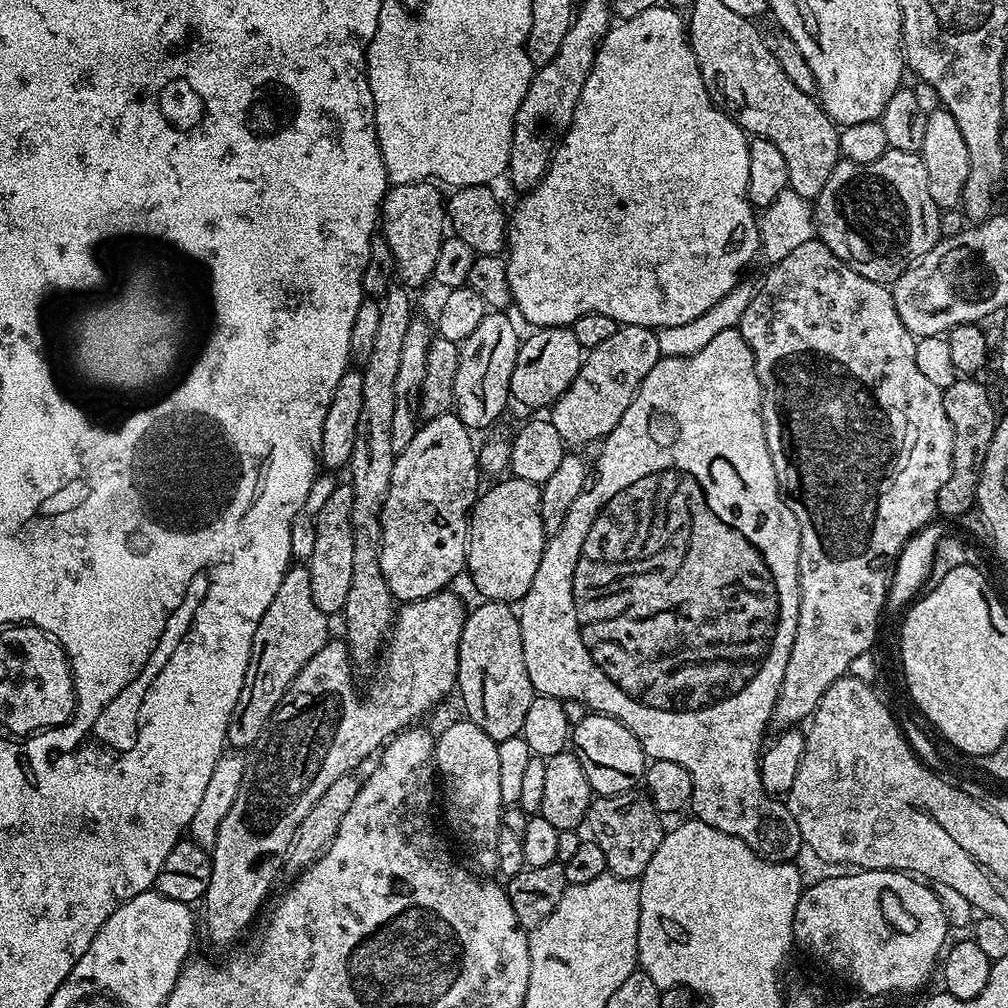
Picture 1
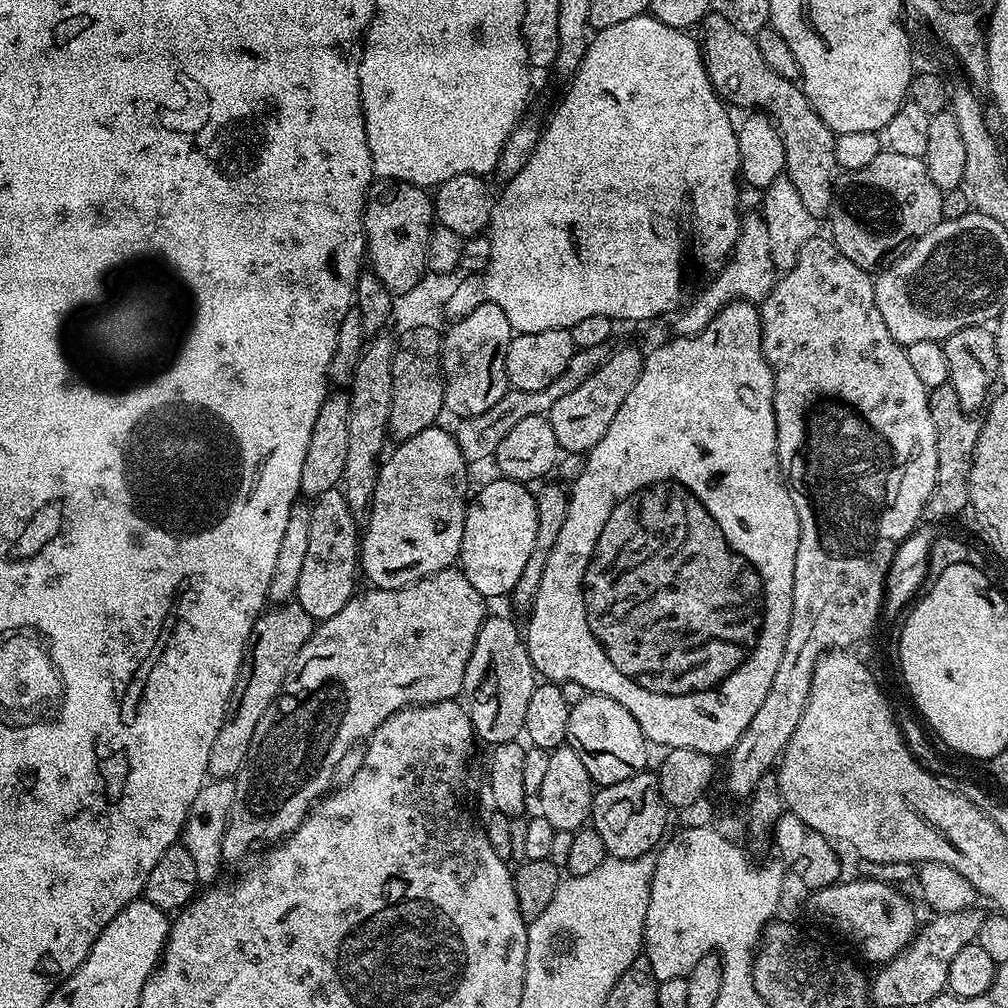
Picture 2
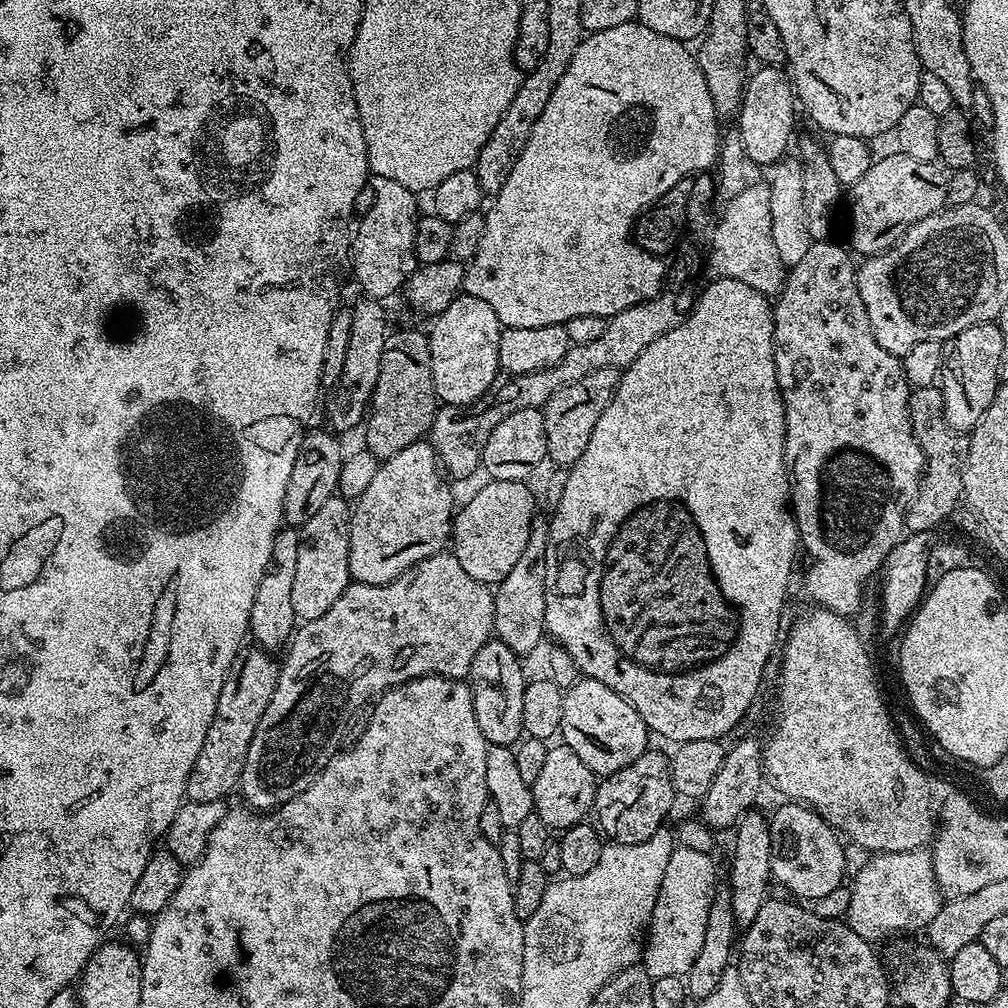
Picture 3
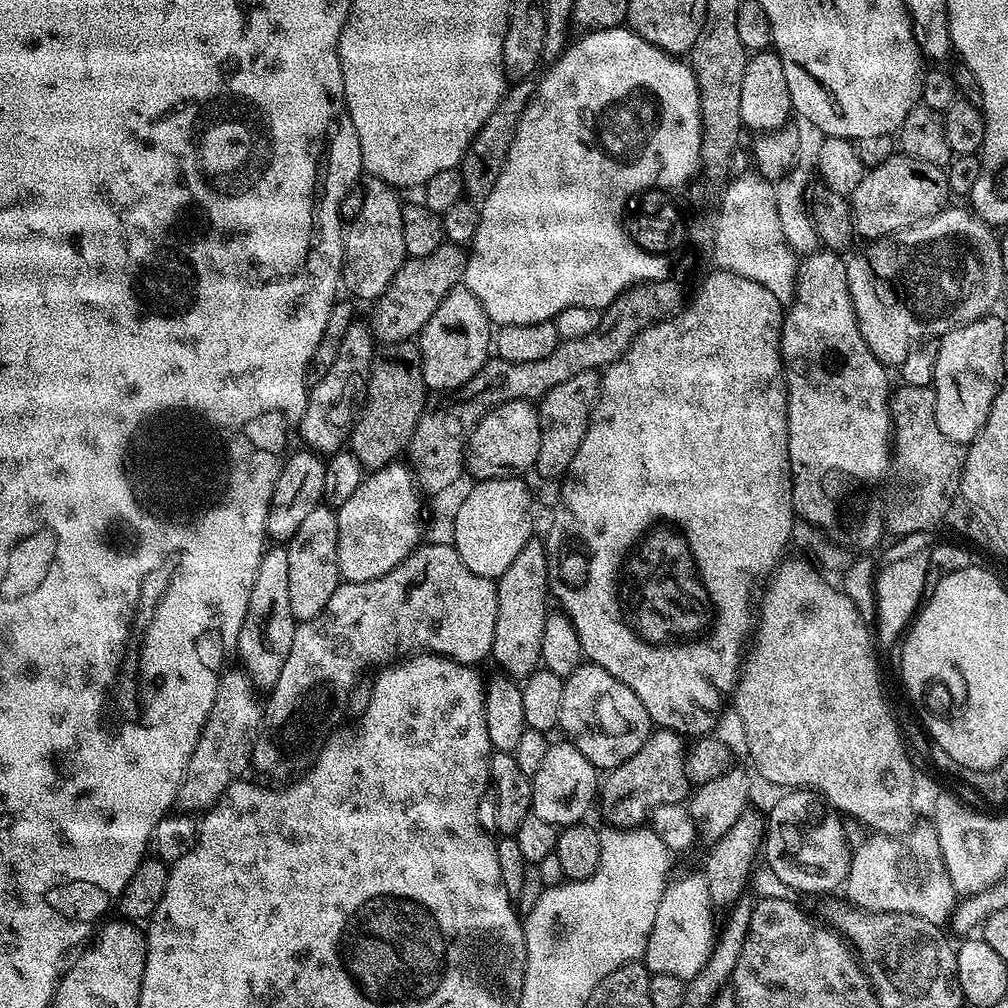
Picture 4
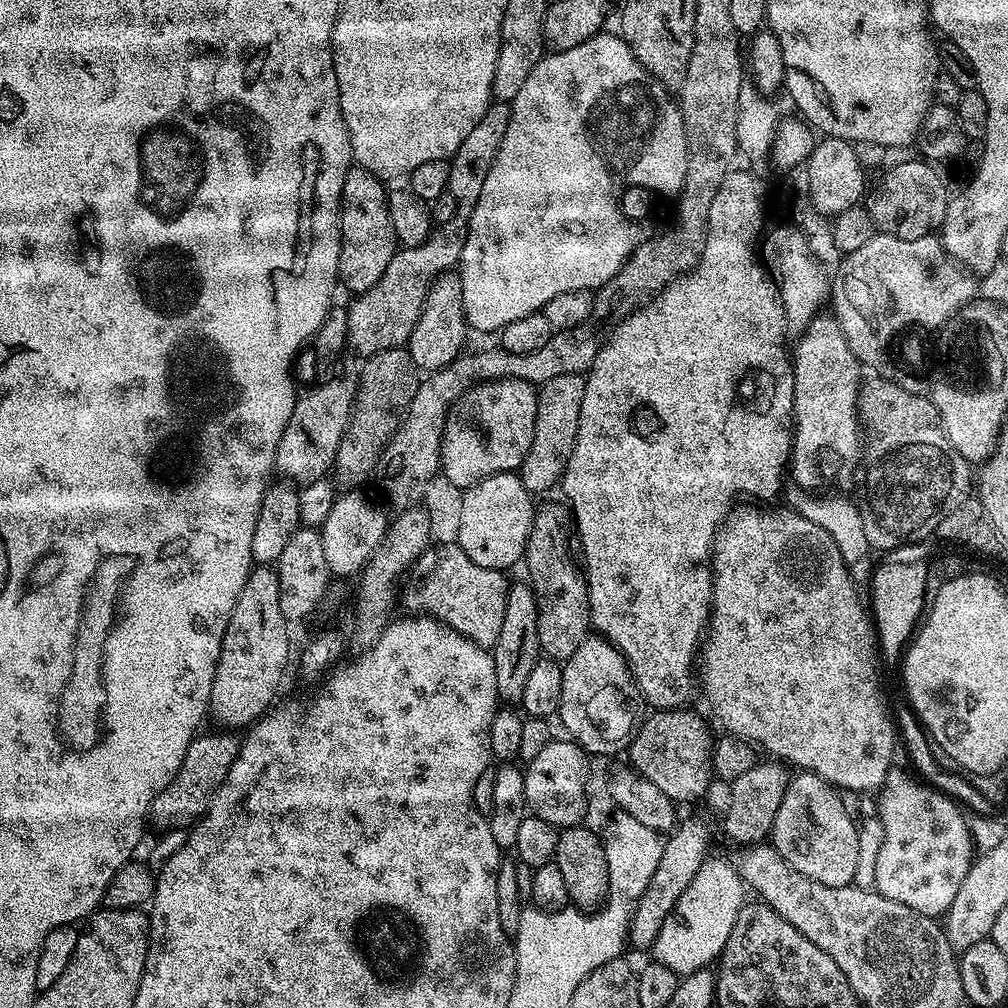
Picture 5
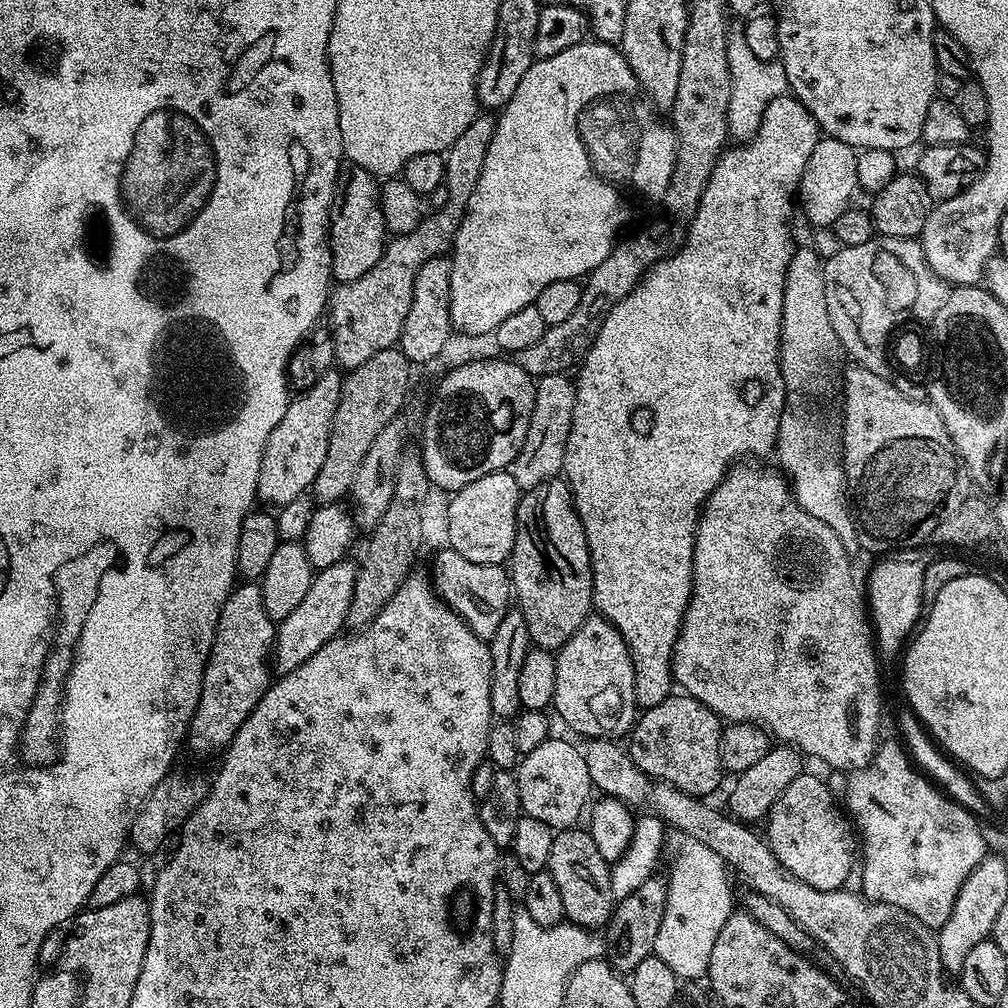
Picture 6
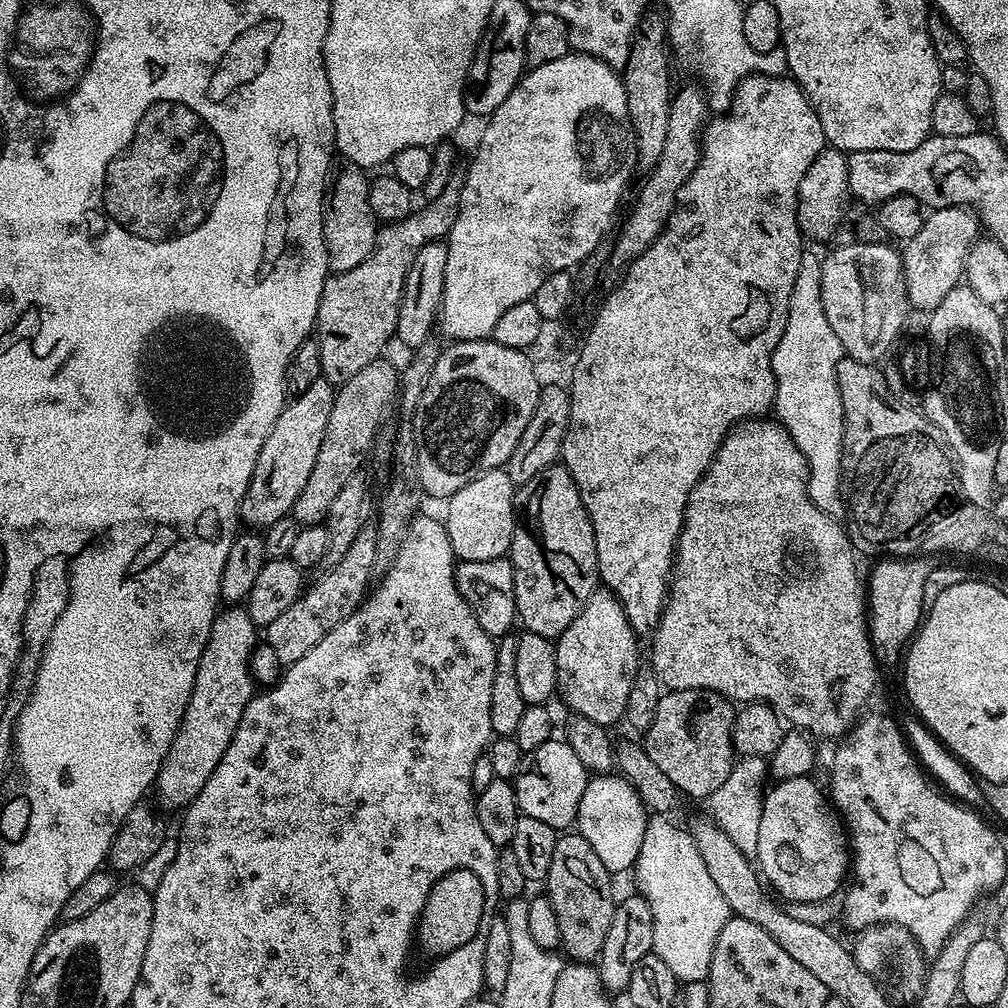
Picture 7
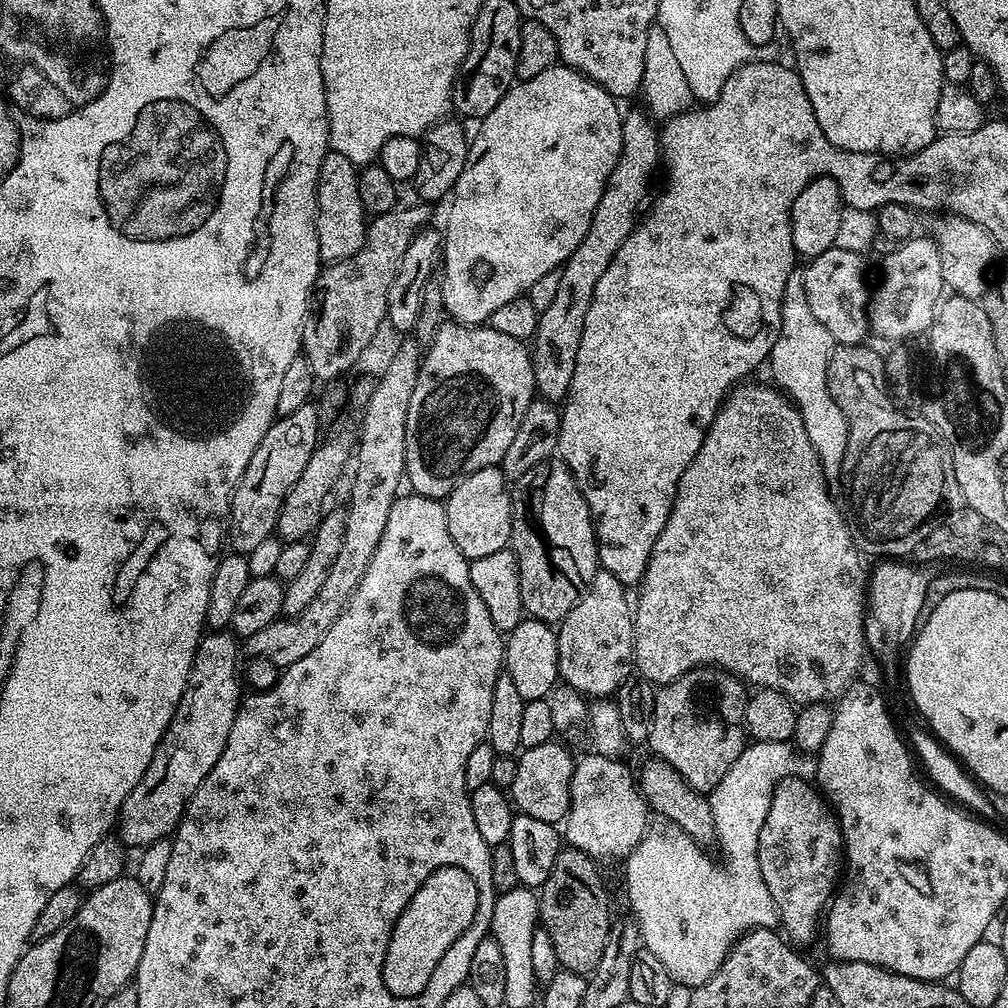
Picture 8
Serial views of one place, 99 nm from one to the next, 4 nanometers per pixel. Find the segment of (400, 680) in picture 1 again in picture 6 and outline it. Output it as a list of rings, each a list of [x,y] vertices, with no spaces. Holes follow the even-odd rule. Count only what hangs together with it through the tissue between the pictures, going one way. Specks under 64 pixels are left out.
[[[441,548],[436,556],[436,569],[430,573],[437,596],[460,615],[460,619],[470,626],[470,630],[474,630],[480,640],[491,641],[502,618],[506,618],[508,609],[514,604],[509,569],[504,564],[470,562],[470,558],[462,558],[462,554],[458,554],[453,548]]]

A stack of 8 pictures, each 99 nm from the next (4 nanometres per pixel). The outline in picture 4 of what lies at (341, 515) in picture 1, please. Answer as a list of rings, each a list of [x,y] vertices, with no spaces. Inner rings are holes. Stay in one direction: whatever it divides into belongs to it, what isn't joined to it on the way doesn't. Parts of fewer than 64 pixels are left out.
[[[321,506],[294,530],[286,542],[290,566],[290,610],[297,622],[314,618],[330,602],[330,594],[342,583],[338,570],[338,518],[331,507]]]

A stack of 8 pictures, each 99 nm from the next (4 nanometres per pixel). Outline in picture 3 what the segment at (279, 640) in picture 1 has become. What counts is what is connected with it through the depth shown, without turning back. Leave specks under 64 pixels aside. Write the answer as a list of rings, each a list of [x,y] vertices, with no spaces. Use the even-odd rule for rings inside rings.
[[[245,646],[228,667],[222,690],[218,694],[214,722],[210,722],[210,730],[206,730],[206,742],[186,782],[184,795],[191,803],[224,800],[227,792],[231,788],[233,791],[239,785],[242,766],[246,766],[246,754],[250,750],[254,730],[258,730],[258,722],[266,706],[270,706],[270,698],[274,698],[274,686],[280,677],[280,664],[272,660],[275,659],[263,648]]]

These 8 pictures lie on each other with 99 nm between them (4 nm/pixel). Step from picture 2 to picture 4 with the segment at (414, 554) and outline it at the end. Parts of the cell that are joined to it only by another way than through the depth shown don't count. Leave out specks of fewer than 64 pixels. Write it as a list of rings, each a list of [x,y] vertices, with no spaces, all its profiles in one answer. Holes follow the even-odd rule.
[[[393,462],[363,477],[354,494],[335,509],[341,581],[370,582],[382,578],[414,551],[422,540],[420,499],[421,493],[407,463]]]

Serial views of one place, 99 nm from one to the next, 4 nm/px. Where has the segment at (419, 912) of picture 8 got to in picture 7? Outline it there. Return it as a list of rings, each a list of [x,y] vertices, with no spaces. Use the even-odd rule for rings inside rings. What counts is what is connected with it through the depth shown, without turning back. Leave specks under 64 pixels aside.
[[[456,868],[439,879],[431,888],[417,921],[416,938],[430,956],[440,956],[464,945],[483,927],[485,891],[476,872]]]

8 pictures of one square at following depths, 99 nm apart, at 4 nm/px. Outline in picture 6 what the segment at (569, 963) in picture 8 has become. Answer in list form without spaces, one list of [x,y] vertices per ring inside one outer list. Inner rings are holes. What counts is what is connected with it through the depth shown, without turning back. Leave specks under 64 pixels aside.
[[[573,826],[557,831],[554,846],[550,850],[547,871],[551,872],[555,884],[558,885],[558,894],[562,894],[567,923],[589,930],[600,930],[612,919],[612,870],[606,858],[599,853],[598,846],[588,830]]]

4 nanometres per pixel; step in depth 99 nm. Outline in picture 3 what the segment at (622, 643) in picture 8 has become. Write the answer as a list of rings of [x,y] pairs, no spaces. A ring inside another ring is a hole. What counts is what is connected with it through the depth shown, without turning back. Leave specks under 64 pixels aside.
[[[587,678],[577,680],[565,691],[562,726],[558,736],[600,778],[630,766],[650,748],[650,733],[646,722],[642,722],[638,710],[634,710],[631,702],[622,698],[622,694],[610,690],[610,686],[602,686],[602,682]]]

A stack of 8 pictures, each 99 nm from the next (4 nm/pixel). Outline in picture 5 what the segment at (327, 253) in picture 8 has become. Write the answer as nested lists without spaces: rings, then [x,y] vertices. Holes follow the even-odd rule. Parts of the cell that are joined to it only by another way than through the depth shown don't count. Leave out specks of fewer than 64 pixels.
[[[354,166],[346,174],[344,194],[340,206],[340,257],[338,258],[338,280],[352,291],[359,294],[370,290],[378,278],[390,266],[390,258],[398,250],[394,222],[390,222],[388,193],[385,181],[375,176],[370,170]]]

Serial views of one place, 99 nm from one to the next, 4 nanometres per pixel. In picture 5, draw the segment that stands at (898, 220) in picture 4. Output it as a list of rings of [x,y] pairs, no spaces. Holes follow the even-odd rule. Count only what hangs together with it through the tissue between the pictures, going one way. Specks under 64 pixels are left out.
[[[915,159],[894,165],[877,182],[876,189],[873,192],[871,189],[866,196],[866,207],[873,229],[903,240],[913,240],[935,233],[944,223],[950,199],[950,191],[944,185],[943,178],[932,169],[935,167],[923,159]]]

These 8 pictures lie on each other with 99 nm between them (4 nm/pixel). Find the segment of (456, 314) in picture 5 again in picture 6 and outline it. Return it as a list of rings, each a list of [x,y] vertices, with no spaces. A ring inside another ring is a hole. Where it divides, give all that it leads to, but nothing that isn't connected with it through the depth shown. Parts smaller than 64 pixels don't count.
[[[447,255],[435,256],[422,266],[422,270],[418,270],[410,314],[406,314],[406,322],[402,326],[402,334],[398,341],[400,352],[413,365],[430,363],[447,346],[448,335],[453,335],[454,329],[450,318],[451,273],[452,262]]]

